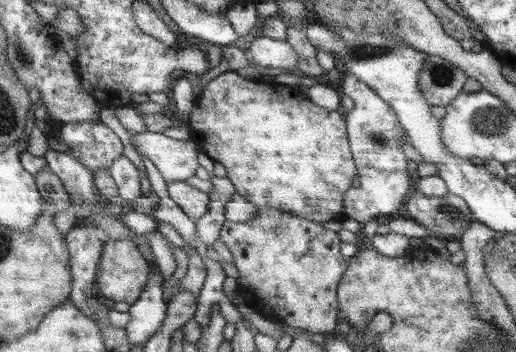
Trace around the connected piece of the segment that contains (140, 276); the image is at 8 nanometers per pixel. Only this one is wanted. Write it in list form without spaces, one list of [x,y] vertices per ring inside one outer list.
[[[106,237],[98,269],[96,281],[100,288],[99,294],[103,294],[105,298],[117,304],[132,305],[140,298],[141,291],[144,290],[145,283],[148,281],[149,262],[143,258],[141,251],[132,240],[114,240]]]

